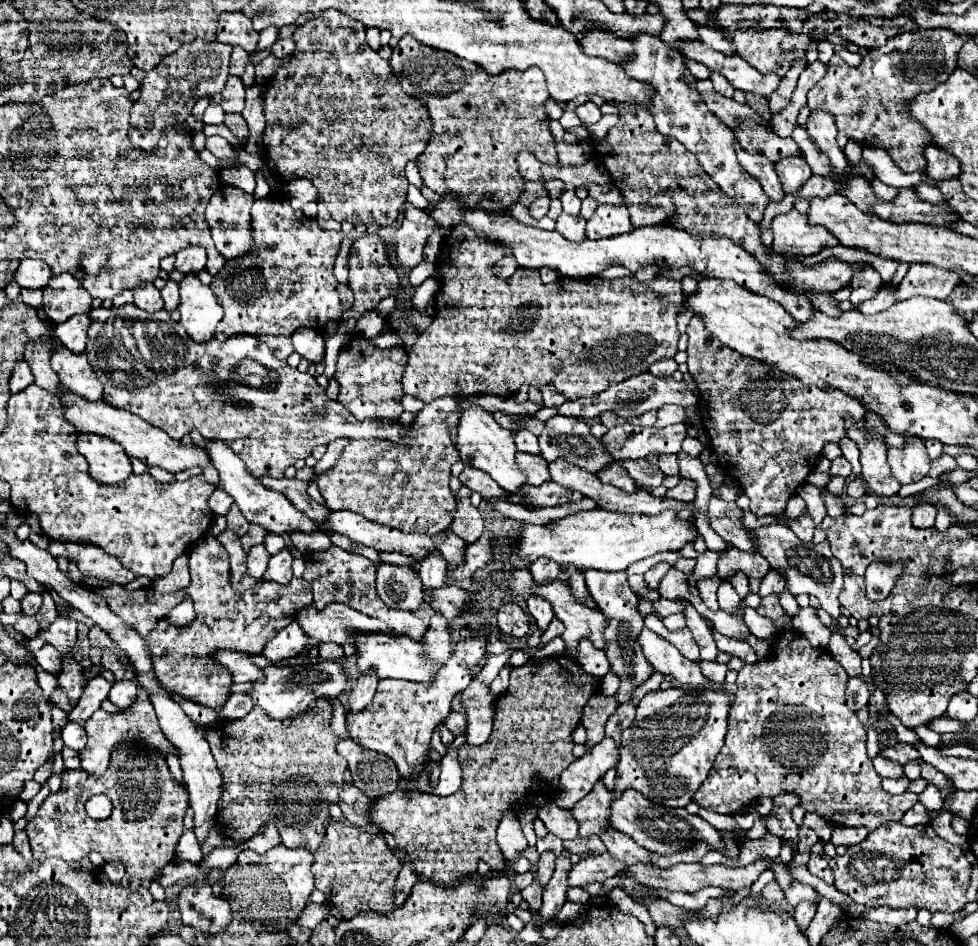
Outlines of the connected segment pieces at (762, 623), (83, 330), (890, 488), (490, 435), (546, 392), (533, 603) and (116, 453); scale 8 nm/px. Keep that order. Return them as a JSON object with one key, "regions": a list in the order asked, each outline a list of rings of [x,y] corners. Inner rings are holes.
{"regions":[[[[745,609],[743,617],[745,617],[745,625],[749,627],[749,631],[755,637],[759,637],[759,639],[767,639],[767,637],[775,635],[775,631],[777,631],[775,625],[773,625],[773,621],[767,619],[767,617],[763,617],[763,615],[759,615],[755,609]]],[[[87,313],[85,315],[73,315],[71,319],[67,319],[65,323],[55,327],[55,335],[71,351],[83,353],[85,351],[85,341],[87,341],[89,325],[91,325],[91,317]]],[[[845,417],[845,421],[849,421],[849,439],[853,439],[859,445],[861,451],[861,465],[863,465],[863,481],[865,487],[877,495],[877,497],[893,497],[899,493],[901,485],[893,479],[889,465],[887,465],[887,449],[881,437],[873,437],[871,441],[865,441],[865,433],[863,433],[863,423],[851,423],[849,417]]],[[[457,393],[453,399],[461,407],[461,419],[459,419],[459,425],[457,425],[459,437],[455,441],[459,455],[461,455],[461,461],[469,467],[481,469],[487,475],[491,475],[505,491],[517,491],[521,485],[525,485],[525,475],[521,473],[521,469],[515,463],[517,447],[513,443],[513,433],[509,429],[503,429],[493,419],[493,415],[489,411],[485,411],[483,407],[473,403],[469,397]]],[[[543,387],[541,389],[541,393],[543,393],[543,403],[545,403],[545,407],[559,407],[563,401],[567,401],[561,393],[557,393],[553,387]]],[[[531,595],[527,599],[527,609],[535,617],[537,627],[541,631],[545,631],[553,619],[553,607],[549,607],[549,603],[545,603],[545,599],[537,599],[537,595]]],[[[83,433],[77,439],[77,451],[87,459],[89,475],[99,483],[123,483],[133,475],[131,459],[113,439]]]]}

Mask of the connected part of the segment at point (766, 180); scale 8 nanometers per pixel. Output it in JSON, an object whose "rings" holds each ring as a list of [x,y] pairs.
{"rings":[[[735,139],[733,145],[735,145],[737,159],[739,159],[741,167],[745,171],[749,171],[763,185],[763,191],[769,195],[771,201],[781,201],[785,193],[781,191],[781,183],[779,183],[779,177],[777,177],[777,173],[773,169],[773,163],[761,153],[747,153],[745,149],[741,149],[737,139]]]}

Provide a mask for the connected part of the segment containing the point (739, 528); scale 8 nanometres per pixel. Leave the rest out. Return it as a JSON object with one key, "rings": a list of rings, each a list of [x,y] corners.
{"rings":[[[711,497],[709,505],[707,505],[707,519],[709,519],[709,527],[723,537],[727,543],[733,543],[733,547],[753,553],[755,547],[749,541],[749,537],[745,535],[745,527],[741,523],[743,511],[735,505],[735,503],[727,503],[719,497]]]}

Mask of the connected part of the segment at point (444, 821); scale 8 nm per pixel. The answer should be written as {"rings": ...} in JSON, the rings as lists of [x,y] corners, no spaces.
{"rings":[[[545,657],[537,661],[539,663],[521,665],[511,671],[509,689],[495,703],[491,737],[483,745],[465,743],[463,747],[459,747],[457,757],[463,769],[463,783],[459,791],[447,797],[421,791],[405,791],[405,793],[393,791],[385,797],[379,797],[375,807],[371,809],[373,825],[377,825],[381,831],[389,831],[395,837],[397,847],[409,855],[419,877],[433,885],[455,887],[467,875],[475,873],[479,861],[491,865],[493,871],[503,871],[505,861],[495,843],[495,831],[501,817],[505,815],[505,811],[511,809],[511,805],[535,803],[535,795],[531,791],[535,773],[543,777],[543,783],[549,787],[549,795],[555,793],[563,769],[567,769],[575,759],[571,753],[575,745],[571,735],[581,725],[583,707],[599,691],[599,679],[585,673],[579,663],[567,657],[565,661],[561,657]]]}

